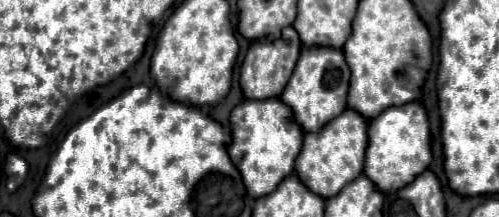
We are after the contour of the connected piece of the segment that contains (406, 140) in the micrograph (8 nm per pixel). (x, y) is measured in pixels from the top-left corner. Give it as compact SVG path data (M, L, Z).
M421 102L393 106L369 122L369 146L365 152L365 176L369 176L381 192L395 192L411 184L431 164L431 130L429 116Z

